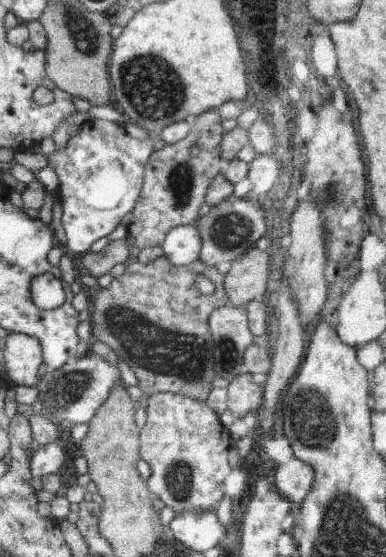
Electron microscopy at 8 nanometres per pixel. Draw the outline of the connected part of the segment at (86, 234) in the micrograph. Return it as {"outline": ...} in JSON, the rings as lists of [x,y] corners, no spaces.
{"outline":[[[89,119],[71,135],[65,148],[50,154],[48,166],[57,173],[59,183],[55,193],[63,205],[63,231],[67,237],[67,248],[72,252],[81,254],[89,251],[97,239],[108,236],[121,223],[125,215],[133,212],[144,182],[145,164],[155,150],[154,139],[155,135],[146,140],[139,140],[127,134],[122,124],[103,119],[97,121]]]}

